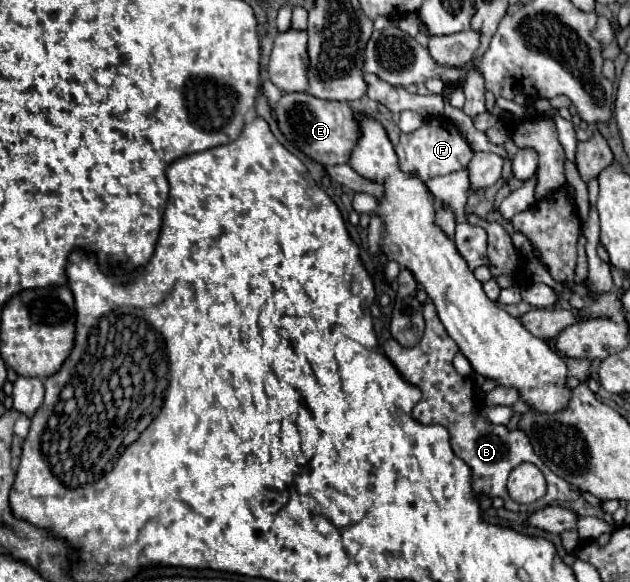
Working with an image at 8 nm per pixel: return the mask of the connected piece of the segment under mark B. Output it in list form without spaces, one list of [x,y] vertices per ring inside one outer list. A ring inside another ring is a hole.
[[[432,301],[424,303],[424,319],[426,319],[426,331],[424,331],[422,341],[416,347],[404,349],[394,339],[388,339],[382,349],[384,349],[384,355],[390,359],[390,363],[396,367],[396,371],[402,375],[402,379],[408,381],[410,385],[416,385],[422,391],[422,399],[412,409],[412,417],[418,423],[424,423],[424,425],[438,423],[448,429],[454,453],[472,471],[474,493],[488,495],[488,497],[504,497],[508,511],[522,511],[522,513],[532,513],[532,511],[538,511],[538,509],[552,505],[552,503],[578,499],[580,493],[576,489],[572,489],[564,479],[554,475],[542,463],[542,459],[538,459],[538,455],[534,455],[534,449],[532,449],[526,433],[522,433],[518,429],[508,431],[504,425],[492,425],[486,421],[486,417],[480,415],[480,407],[474,399],[474,381],[470,377],[458,375],[458,371],[454,369],[452,359],[458,353],[458,345],[446,333]],[[524,461],[534,463],[544,473],[546,483],[548,483],[546,495],[534,503],[528,503],[528,505],[512,501],[508,495],[508,489],[506,489],[506,481],[508,481],[510,471]]]

